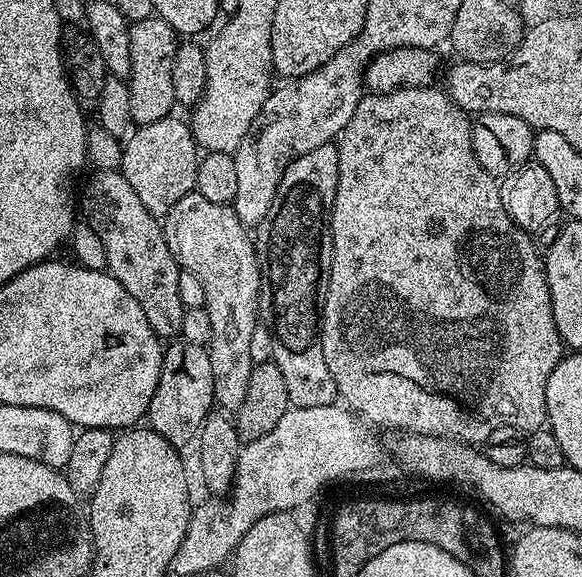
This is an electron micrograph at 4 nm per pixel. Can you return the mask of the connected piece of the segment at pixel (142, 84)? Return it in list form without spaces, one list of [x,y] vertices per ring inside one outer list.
[[[152,17],[145,21],[130,24],[131,40],[129,41],[129,57],[131,73],[126,80],[129,89],[129,109],[132,120],[144,127],[153,121],[161,121],[176,110],[175,86],[173,85],[173,61],[175,50],[180,40],[176,31],[165,20]]]

